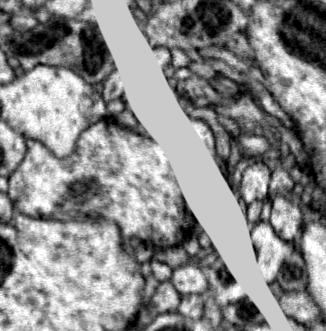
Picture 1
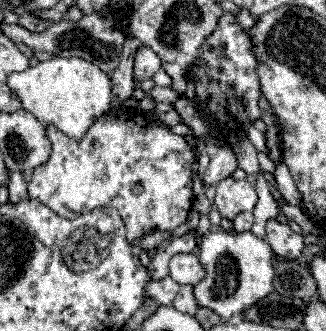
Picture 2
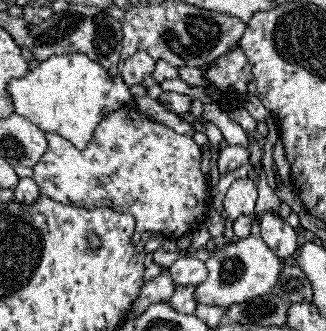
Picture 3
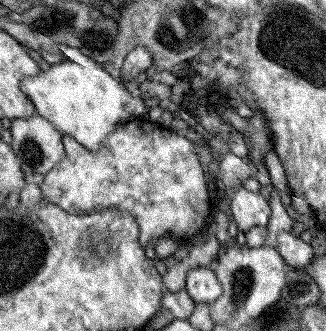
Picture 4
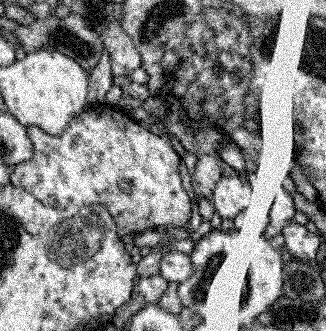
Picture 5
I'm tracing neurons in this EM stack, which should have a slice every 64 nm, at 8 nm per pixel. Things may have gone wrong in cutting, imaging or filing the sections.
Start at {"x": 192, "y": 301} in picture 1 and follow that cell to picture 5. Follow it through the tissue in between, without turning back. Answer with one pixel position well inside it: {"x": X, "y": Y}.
{"x": 169, "y": 303}

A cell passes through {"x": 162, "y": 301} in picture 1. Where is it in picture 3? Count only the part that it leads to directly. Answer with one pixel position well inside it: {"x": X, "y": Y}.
{"x": 160, "y": 289}

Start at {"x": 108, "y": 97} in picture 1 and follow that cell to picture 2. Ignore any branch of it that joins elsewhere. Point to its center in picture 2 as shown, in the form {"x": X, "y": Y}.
{"x": 146, "y": 64}

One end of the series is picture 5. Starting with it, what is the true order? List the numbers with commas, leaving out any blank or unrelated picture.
5, 2, 4, 3, 1

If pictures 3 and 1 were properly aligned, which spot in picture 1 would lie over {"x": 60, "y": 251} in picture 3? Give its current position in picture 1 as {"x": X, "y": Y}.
{"x": 32, "y": 258}

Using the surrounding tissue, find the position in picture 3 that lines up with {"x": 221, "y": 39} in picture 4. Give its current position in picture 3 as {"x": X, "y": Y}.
{"x": 232, "y": 44}

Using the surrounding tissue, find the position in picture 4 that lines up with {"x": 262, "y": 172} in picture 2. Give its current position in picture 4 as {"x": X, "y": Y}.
{"x": 252, "y": 160}

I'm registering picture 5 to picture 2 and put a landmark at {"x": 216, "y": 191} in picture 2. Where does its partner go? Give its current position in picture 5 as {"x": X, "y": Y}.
{"x": 214, "y": 193}

